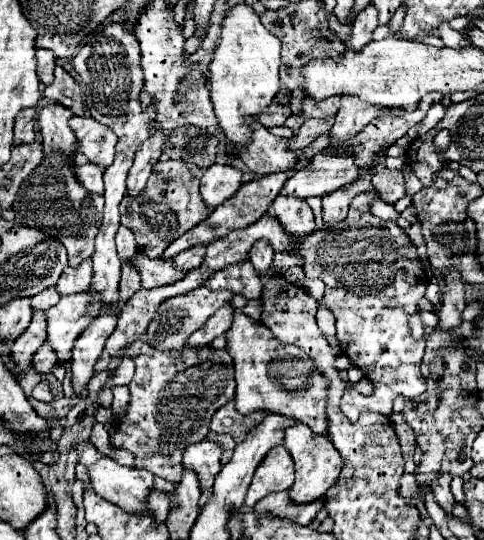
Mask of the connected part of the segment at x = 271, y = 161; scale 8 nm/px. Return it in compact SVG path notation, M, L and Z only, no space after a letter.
M247 120L252 129L252 139L246 147L236 147L234 155L244 161L254 175L268 175L290 169L296 161L296 155L288 151L288 141L274 137L257 120Z

